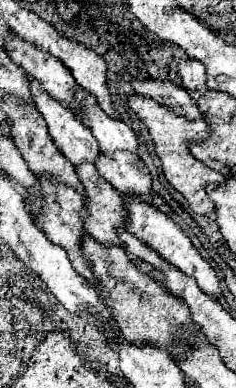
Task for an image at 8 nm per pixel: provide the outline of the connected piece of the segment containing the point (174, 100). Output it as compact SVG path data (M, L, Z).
M135 79L132 85L136 93L149 96L150 98L162 102L168 108L172 108L178 116L186 120L204 120L204 114L200 108L194 104L194 98L188 96L182 88L170 84L166 80L147 80Z

